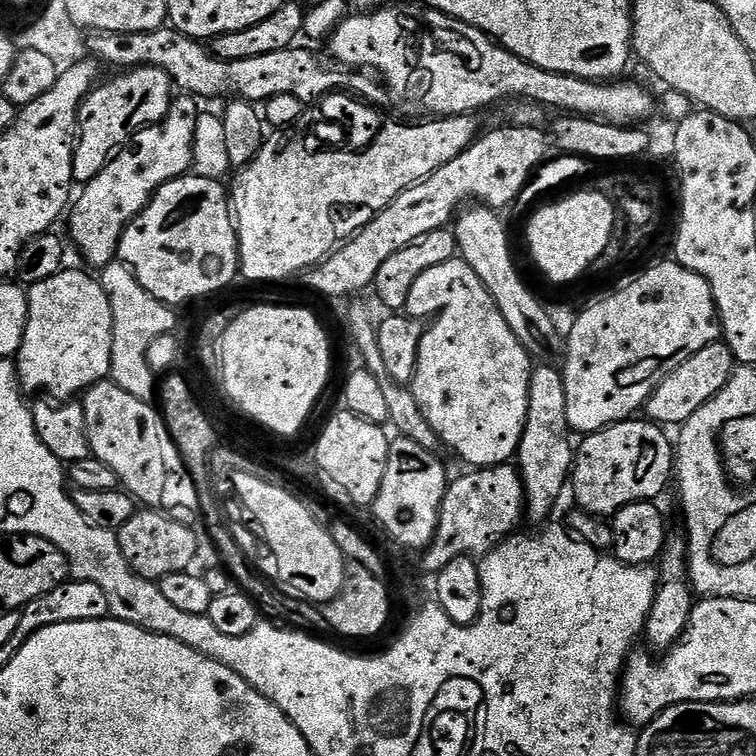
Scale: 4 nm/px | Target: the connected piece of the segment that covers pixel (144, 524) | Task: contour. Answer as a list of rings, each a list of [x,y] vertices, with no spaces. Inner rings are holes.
[[[137,510],[116,532],[126,562],[142,578],[159,582],[170,574],[189,571],[196,560],[196,528],[174,522],[164,512]]]

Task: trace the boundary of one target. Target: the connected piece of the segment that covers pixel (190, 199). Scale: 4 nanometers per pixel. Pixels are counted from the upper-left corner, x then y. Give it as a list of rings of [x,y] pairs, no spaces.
[[[185,174],[166,182],[126,226],[118,256],[131,268],[138,282],[142,282],[142,286],[164,304],[181,306],[187,300],[196,300],[226,287],[240,272],[240,241],[236,239],[234,213],[225,185],[195,174]]]

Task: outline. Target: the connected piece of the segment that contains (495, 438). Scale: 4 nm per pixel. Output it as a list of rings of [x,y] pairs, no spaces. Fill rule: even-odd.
[[[457,258],[450,262],[442,262],[442,266],[434,266],[431,270],[426,270],[426,274],[422,274],[422,278],[418,278],[418,282],[414,282],[414,286],[410,289],[406,312],[409,316],[419,316],[421,318],[428,318],[431,312],[440,312],[440,317],[433,324],[429,323],[427,325],[422,338],[422,346],[418,350],[416,376],[413,378],[410,387],[414,398],[418,402],[418,406],[422,406],[422,414],[426,414],[426,422],[430,422],[430,426],[436,432],[441,445],[445,449],[447,447],[453,448],[466,463],[472,464],[471,467],[473,469],[495,468],[497,464],[509,463],[520,451],[522,432],[526,426],[526,410],[530,402],[528,391],[530,390],[530,378],[532,377],[534,360],[520,344],[520,340],[514,334],[514,330],[510,330],[510,326],[506,326],[506,318],[502,318],[502,310],[498,310],[494,298],[488,293],[486,286],[482,286],[478,274],[474,274],[474,270],[462,258]]]

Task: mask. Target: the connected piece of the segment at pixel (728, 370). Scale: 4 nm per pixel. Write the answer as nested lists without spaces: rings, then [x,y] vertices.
[[[717,342],[698,350],[698,354],[686,358],[686,362],[678,366],[678,370],[671,372],[652,391],[651,398],[642,409],[643,415],[661,426],[683,426],[698,409],[706,406],[710,398],[714,398],[723,390],[736,367],[736,359],[733,358],[727,342]]]

